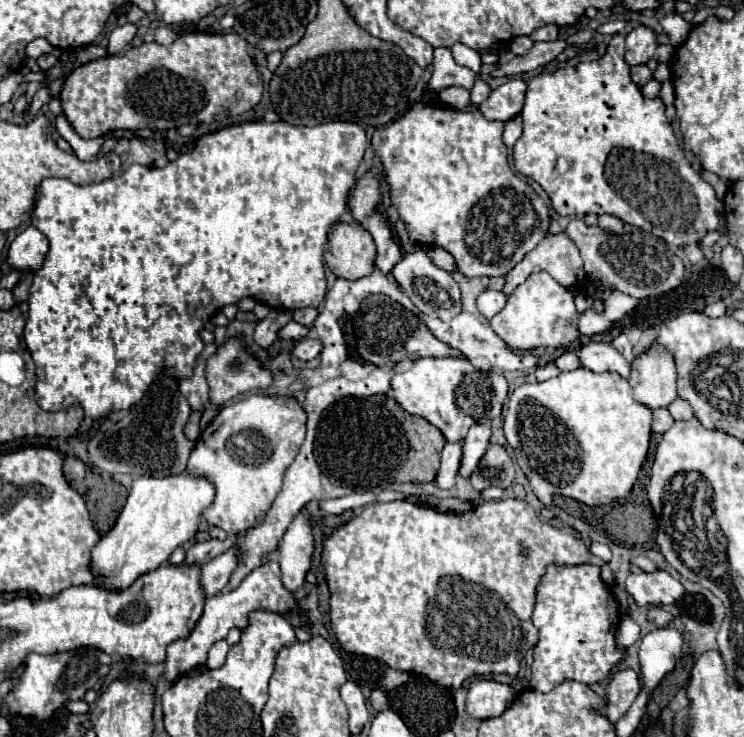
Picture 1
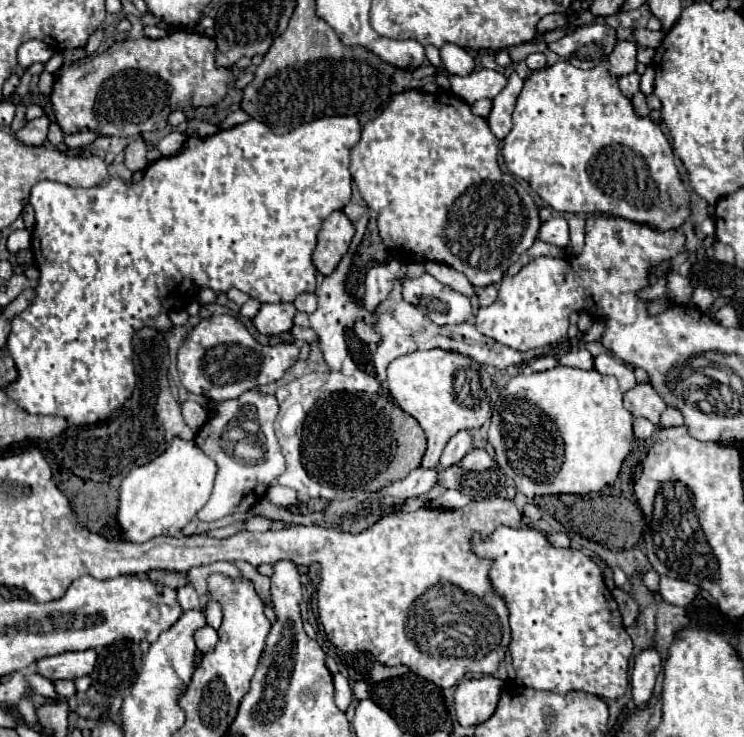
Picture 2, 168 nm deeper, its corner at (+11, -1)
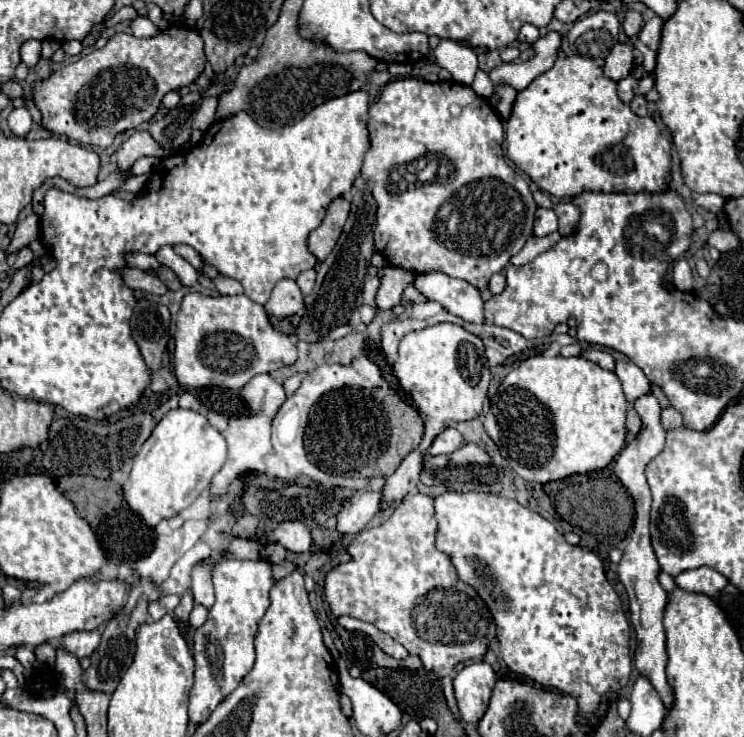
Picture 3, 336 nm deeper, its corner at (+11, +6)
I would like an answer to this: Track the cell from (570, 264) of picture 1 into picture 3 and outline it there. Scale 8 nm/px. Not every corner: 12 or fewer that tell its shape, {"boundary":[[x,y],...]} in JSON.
{"boundary":[[558,232],[532,238],[516,256],[514,266],[532,262],[538,254],[550,250],[558,240]]}

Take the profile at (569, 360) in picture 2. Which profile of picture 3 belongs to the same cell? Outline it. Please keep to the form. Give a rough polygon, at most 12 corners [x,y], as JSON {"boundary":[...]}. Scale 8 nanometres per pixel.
{"boundary":[[586,348],[582,358],[596,362],[604,370],[614,370],[610,352]]}

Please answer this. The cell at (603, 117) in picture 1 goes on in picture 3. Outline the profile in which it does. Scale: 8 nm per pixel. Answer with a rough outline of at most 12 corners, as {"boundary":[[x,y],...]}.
{"boundary":[[560,56],[518,92],[506,154],[556,198],[662,192],[670,142]]}

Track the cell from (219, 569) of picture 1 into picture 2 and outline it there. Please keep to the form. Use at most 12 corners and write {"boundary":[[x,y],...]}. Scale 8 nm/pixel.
{"boundary":[[190,583],[178,589],[184,611],[200,609],[198,593]]}

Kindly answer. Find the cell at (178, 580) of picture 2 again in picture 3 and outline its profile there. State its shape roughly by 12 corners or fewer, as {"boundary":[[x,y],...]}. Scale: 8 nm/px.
{"boundary":[[148,580],[108,620],[90,656],[88,688],[112,694],[136,650],[136,628],[158,598]]}

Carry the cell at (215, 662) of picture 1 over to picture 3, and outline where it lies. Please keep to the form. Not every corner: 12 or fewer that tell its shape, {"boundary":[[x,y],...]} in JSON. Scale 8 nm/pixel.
{"boundary":[[196,604],[190,614],[190,626],[200,628],[206,622],[208,610]]}

